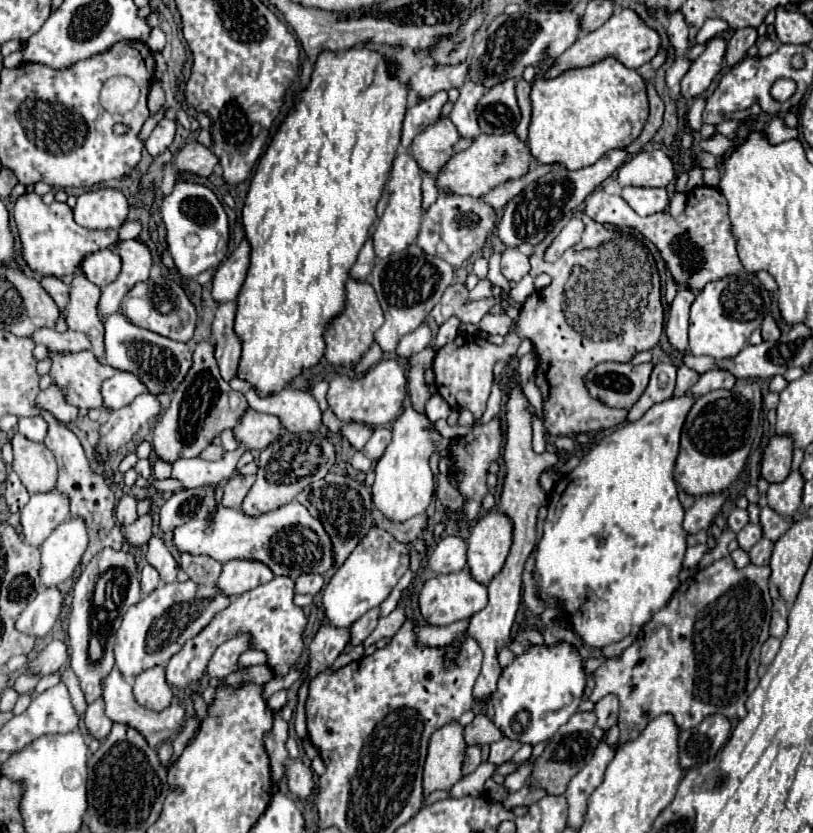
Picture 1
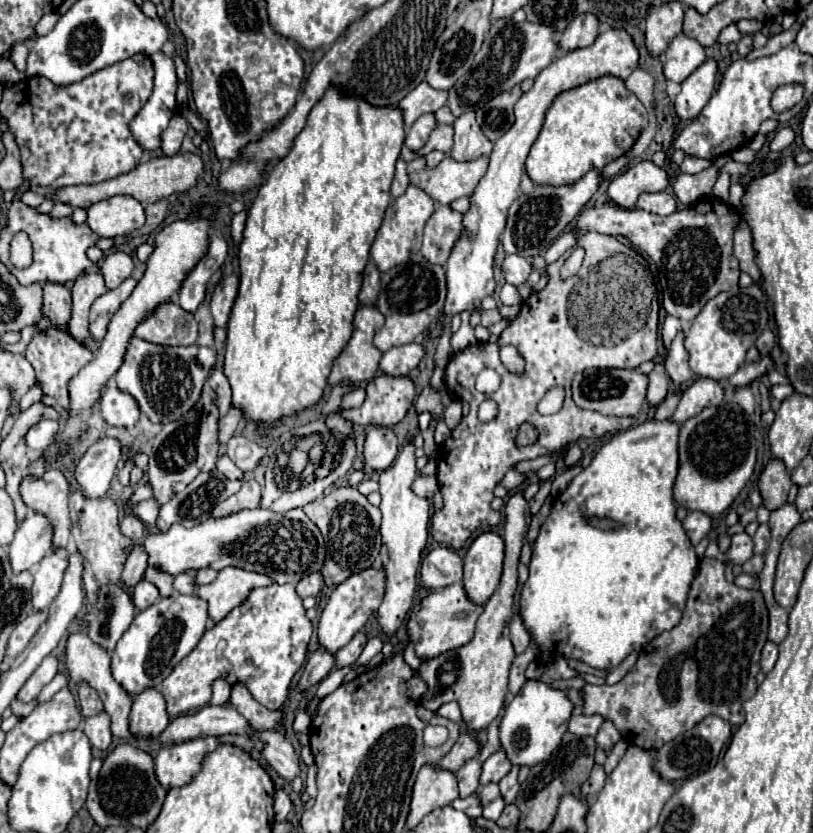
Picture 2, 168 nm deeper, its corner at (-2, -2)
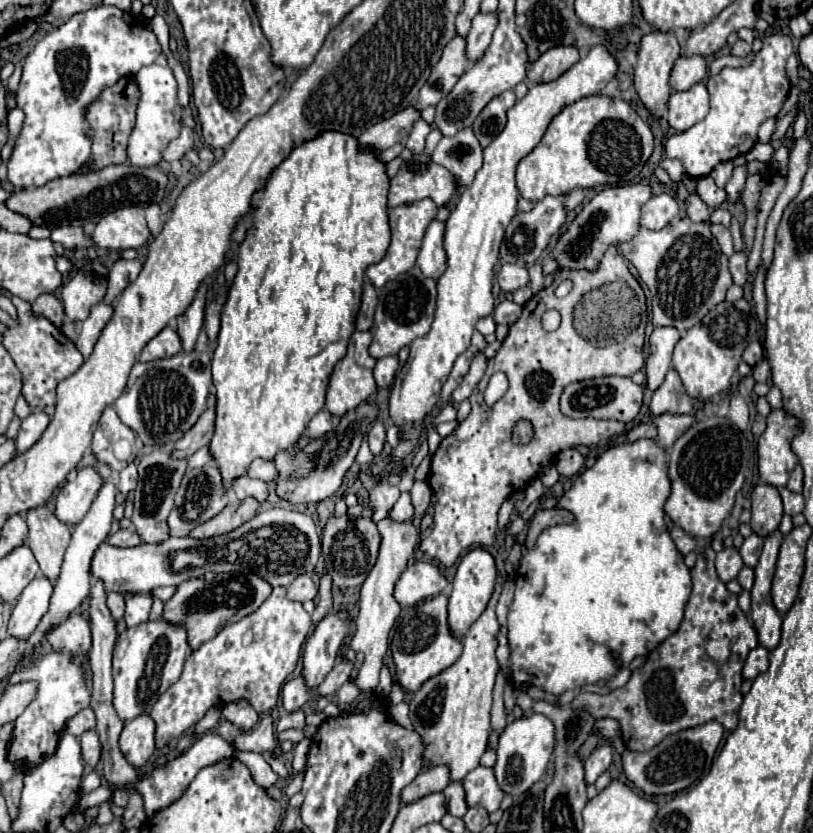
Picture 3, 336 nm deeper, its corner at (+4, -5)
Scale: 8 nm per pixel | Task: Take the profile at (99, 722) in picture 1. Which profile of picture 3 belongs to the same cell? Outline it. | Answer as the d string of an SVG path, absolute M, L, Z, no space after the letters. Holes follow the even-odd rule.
M96 729L84 731L80 741L82 741L82 757L84 757L84 761L88 765L96 767L96 763L100 761L100 751L102 751L102 745L100 745L100 739L98 739L98 731Z

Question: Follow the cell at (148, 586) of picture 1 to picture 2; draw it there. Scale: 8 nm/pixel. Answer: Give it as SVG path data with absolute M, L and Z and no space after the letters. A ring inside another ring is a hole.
M140 580L132 590L132 602L136 604L136 612L142 612L144 608L152 606L158 598L160 598L158 588L148 580Z

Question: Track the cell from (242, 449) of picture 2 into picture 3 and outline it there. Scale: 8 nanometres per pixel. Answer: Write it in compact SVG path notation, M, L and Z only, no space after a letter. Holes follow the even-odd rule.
M258 457L248 465L248 475L256 477L256 479L262 479L262 481L272 481L274 475L276 475L276 467L274 467L272 461Z

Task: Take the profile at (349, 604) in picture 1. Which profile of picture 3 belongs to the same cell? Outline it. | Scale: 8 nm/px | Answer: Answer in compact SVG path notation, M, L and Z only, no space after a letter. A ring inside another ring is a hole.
M344 607L336 613L326 615L316 627L314 633L308 637L304 645L304 671L306 685L316 689L340 653L340 647L348 635L350 627L350 611Z

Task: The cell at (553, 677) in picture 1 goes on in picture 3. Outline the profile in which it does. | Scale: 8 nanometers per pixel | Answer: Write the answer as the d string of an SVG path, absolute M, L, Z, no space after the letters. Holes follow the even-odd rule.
M524 713L522 717L514 719L504 727L496 747L498 761L494 765L494 775L504 793L516 797L528 787L532 787L544 775L554 751L554 735L556 735L554 723L542 713Z

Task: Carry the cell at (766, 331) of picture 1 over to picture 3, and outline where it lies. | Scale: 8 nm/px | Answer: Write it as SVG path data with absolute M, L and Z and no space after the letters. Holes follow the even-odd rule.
M752 341L752 343L746 347L742 359L744 359L750 367L754 367L758 361L764 359L764 349L762 349L762 345L760 345L758 341Z

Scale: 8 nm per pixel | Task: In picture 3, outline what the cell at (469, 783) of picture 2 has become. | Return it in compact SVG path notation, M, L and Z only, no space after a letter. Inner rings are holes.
M452 781L452 783L448 783L448 787L444 789L444 795L446 795L448 813L450 813L450 815L464 817L464 813L468 811L468 803L466 803L466 793L464 793L462 781Z

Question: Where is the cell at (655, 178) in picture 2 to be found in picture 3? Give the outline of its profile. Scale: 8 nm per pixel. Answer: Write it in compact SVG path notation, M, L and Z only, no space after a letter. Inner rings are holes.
M646 183L636 185L622 185L622 187L606 187L598 195L592 197L590 203L576 215L568 231L558 239L554 247L554 259L560 267L598 267L598 259L608 245L618 245L622 241L632 239L638 233L638 219L640 219L640 205L652 197L652 189Z

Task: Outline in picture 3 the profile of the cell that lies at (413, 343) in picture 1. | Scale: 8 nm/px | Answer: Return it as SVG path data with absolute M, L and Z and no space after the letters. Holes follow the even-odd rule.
M386 355L382 359L378 359L376 367L374 367L374 379L378 387L388 387L398 371L400 363L398 363L398 355Z

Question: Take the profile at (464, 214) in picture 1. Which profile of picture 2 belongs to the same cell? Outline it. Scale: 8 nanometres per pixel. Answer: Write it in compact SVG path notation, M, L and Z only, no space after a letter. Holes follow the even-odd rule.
M438 206L424 228L424 242L420 250L422 256L430 264L444 266L462 230L462 214L454 212L450 206Z

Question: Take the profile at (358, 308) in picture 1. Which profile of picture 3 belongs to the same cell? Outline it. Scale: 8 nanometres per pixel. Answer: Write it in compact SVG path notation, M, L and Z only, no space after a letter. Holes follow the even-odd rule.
M354 331L348 343L346 355L336 363L330 381L328 381L328 393L326 393L326 409L332 415L342 417L346 411L358 407L362 401L366 401L374 391L376 383L372 377L372 369L376 365L376 359L368 353L368 347L372 343L372 333L370 331Z

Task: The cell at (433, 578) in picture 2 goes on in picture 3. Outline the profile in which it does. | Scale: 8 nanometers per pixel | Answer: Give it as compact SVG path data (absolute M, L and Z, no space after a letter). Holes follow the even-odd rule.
M416 561L398 579L394 597L402 607L416 605L428 597L442 593L446 587L448 587L448 579L436 563Z

